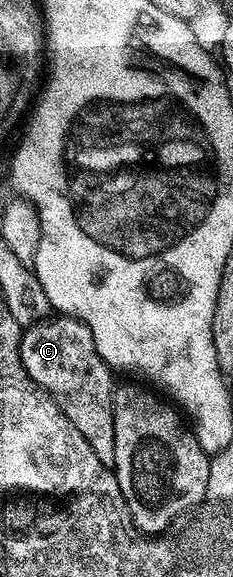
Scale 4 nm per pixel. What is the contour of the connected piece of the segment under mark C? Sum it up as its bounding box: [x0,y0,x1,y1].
[22,316,115,467]

